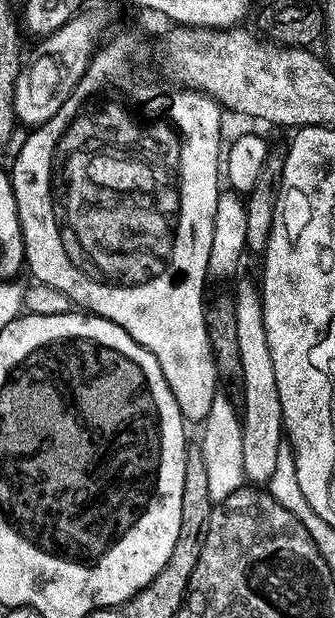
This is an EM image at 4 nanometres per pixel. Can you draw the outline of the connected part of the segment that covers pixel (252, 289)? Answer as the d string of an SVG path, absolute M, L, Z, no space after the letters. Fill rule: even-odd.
M241 280L233 289L237 306L237 343L240 347L241 366L245 375L245 390L241 405L242 466L244 477L254 485L270 481L276 469L277 454L285 436L280 394L277 393L272 354L264 326L264 308L260 287L251 280Z

